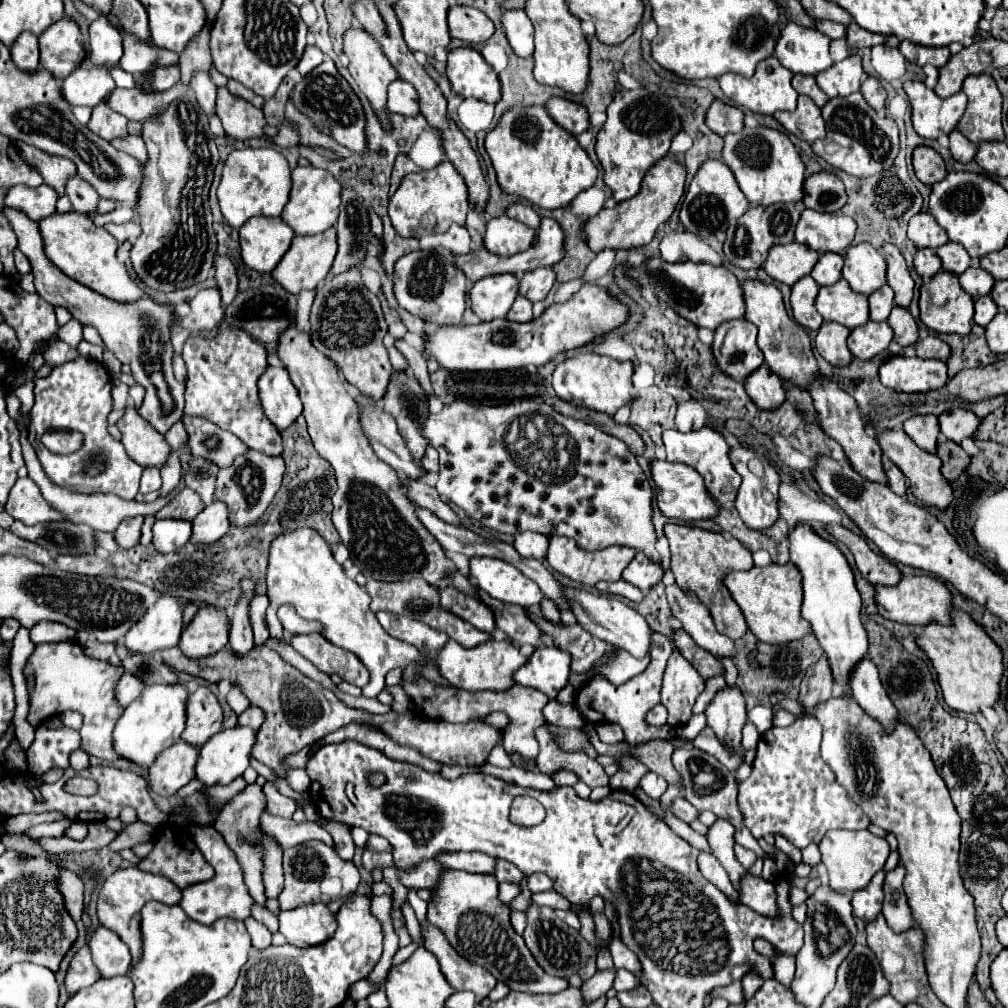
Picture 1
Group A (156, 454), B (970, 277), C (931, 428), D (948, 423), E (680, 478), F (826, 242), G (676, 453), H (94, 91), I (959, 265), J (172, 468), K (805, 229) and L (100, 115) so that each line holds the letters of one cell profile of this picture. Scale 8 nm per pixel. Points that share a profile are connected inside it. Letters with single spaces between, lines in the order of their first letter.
A
B
C
D
E
F K
G
H
I
J
L

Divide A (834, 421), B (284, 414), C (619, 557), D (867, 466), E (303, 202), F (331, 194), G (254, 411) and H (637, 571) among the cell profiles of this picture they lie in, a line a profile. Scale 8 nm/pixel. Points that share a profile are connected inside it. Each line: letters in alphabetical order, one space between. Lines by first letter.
A D
B
C
E F
G
H

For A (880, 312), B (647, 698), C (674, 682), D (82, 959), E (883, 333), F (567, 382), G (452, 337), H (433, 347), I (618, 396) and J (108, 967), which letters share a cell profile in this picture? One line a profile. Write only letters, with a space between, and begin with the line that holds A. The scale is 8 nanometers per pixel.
A
B
C
D
E
F I
G H
J

